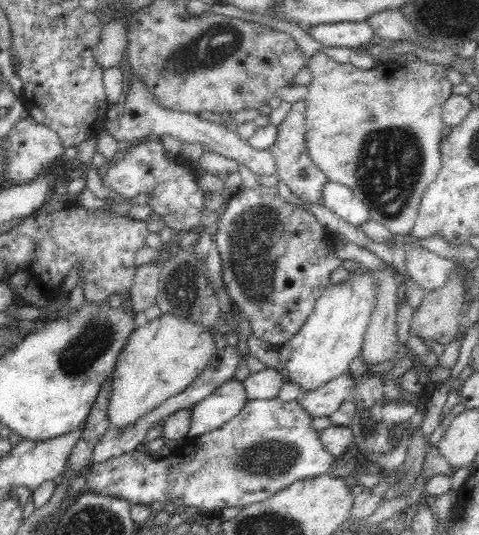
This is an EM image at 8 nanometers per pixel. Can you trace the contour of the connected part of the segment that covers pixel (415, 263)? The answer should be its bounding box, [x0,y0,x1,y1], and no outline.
[405,243,454,292]

